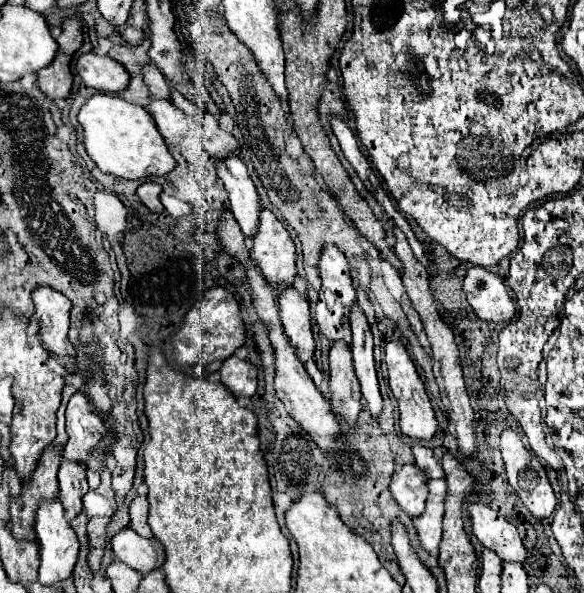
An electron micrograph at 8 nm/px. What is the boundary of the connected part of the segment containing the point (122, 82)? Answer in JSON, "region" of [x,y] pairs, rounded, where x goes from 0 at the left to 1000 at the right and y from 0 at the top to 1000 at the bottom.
{"region":[[[161,88],[140,91],[130,105],[130,118],[147,145],[192,159],[205,155],[223,138],[223,125],[209,108],[188,94],[168,94]]]}

